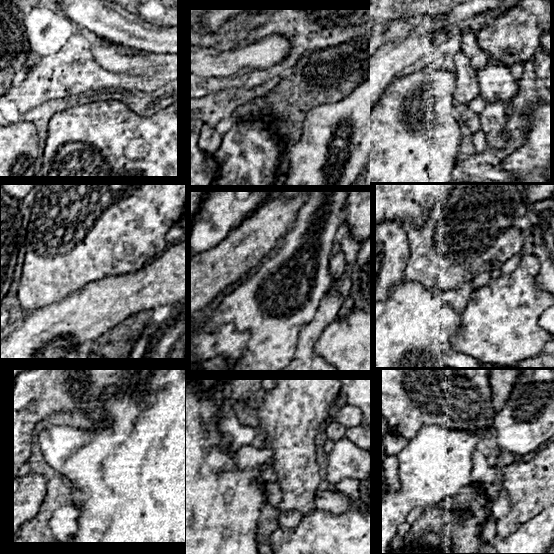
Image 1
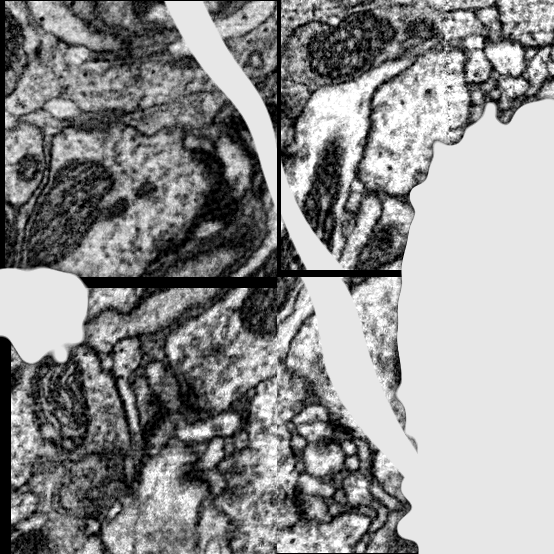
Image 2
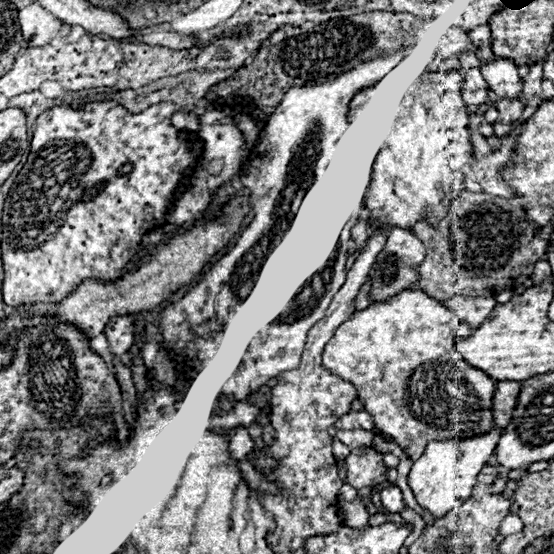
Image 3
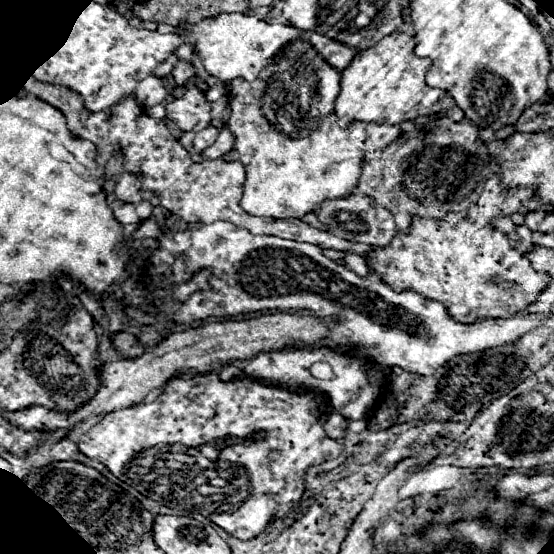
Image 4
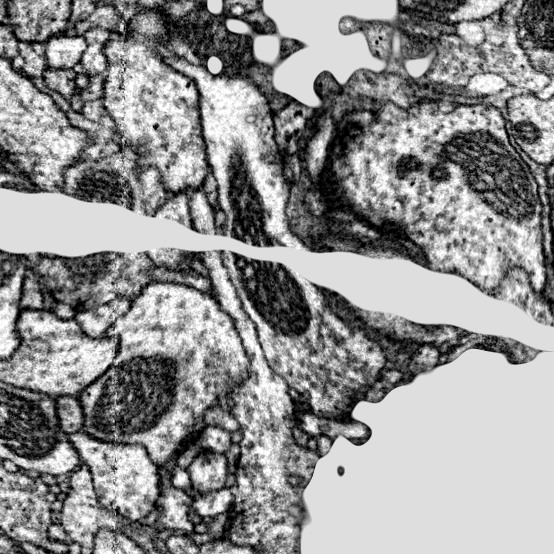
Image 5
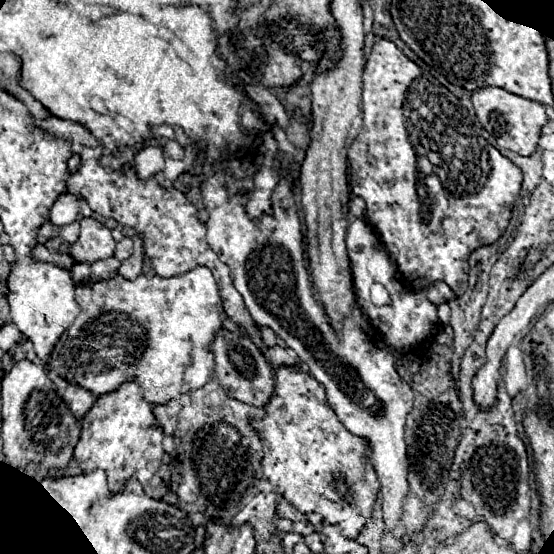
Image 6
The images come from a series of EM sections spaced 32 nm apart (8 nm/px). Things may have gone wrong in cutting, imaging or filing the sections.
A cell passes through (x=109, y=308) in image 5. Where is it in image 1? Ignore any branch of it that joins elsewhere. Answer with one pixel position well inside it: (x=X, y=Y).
(x=458, y=298)

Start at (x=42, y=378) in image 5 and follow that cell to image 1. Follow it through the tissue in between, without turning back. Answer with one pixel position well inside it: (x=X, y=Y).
(x=500, y=327)

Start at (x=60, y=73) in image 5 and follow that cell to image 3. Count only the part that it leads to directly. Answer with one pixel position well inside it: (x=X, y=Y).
(x=509, y=110)

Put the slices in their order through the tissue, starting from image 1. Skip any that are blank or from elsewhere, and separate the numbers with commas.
1, 6, 4, 3, 2, 5

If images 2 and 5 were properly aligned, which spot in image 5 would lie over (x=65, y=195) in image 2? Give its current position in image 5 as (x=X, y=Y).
(x=494, y=158)

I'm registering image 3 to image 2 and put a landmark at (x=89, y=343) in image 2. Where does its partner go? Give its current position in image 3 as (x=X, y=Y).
(x=78, y=318)

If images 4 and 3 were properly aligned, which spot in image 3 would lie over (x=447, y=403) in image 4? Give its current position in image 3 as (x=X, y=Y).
(x=282, y=56)

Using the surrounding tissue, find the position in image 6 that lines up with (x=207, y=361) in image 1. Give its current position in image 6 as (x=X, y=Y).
(x=252, y=172)

